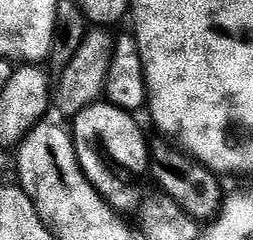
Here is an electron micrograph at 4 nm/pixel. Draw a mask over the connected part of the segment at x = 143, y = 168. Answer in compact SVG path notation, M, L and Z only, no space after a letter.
M98 104L77 116L71 126L73 147L87 180L118 212L136 211L142 205L143 195L137 187L137 178L149 174L149 142L135 119L128 110Z

